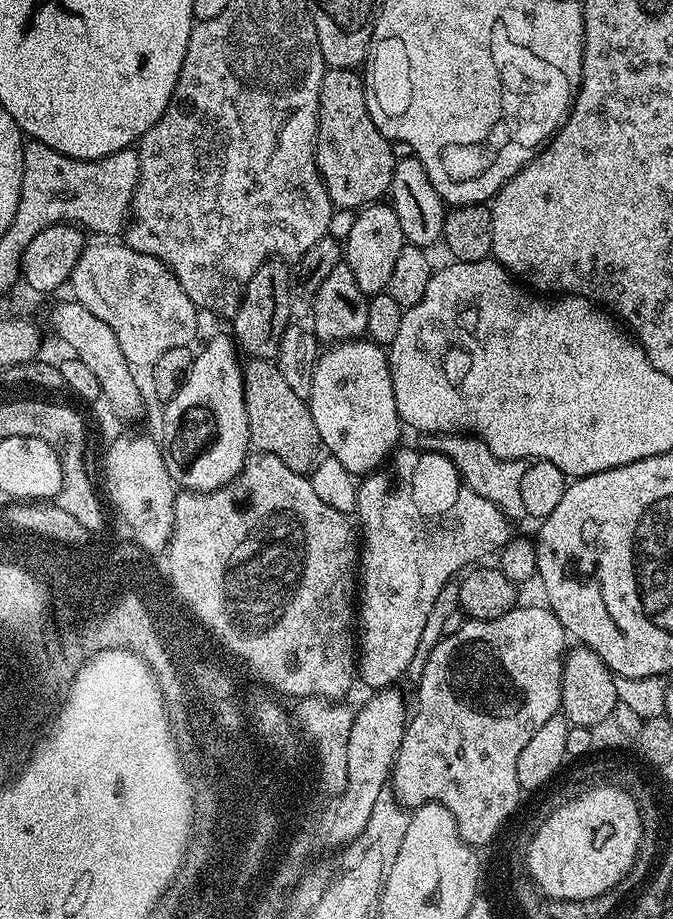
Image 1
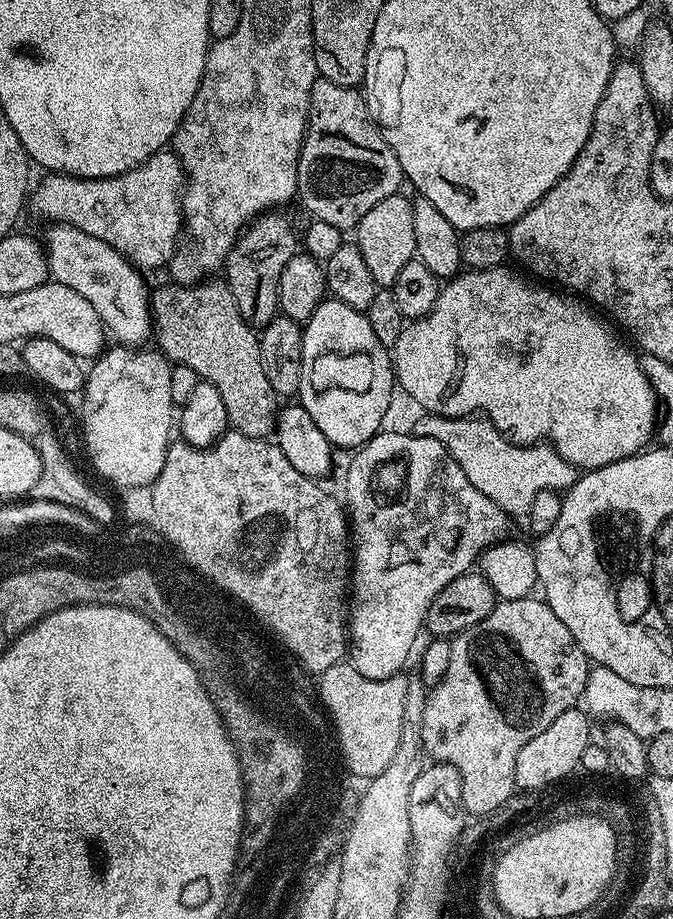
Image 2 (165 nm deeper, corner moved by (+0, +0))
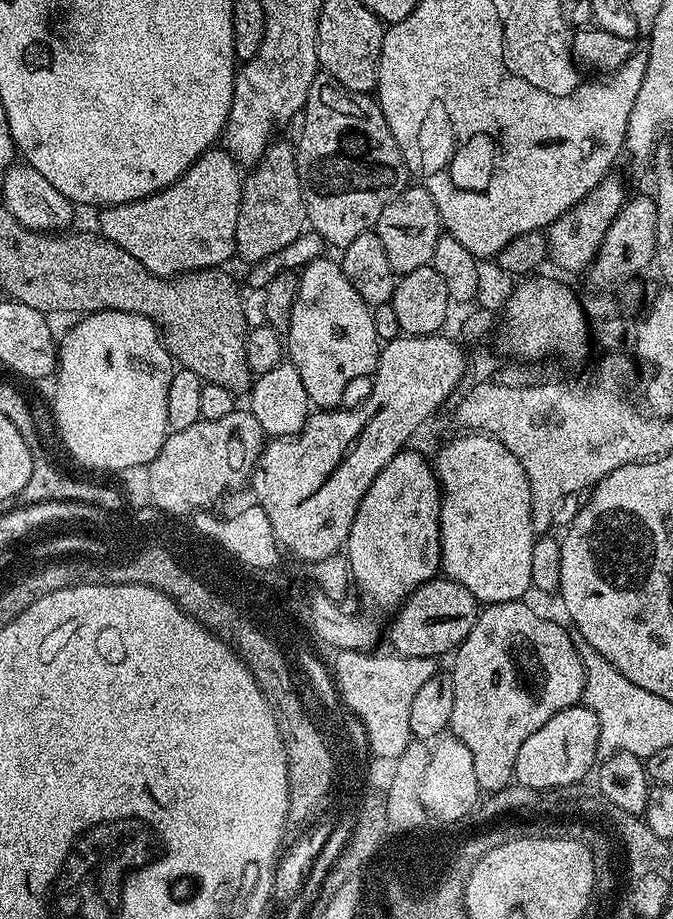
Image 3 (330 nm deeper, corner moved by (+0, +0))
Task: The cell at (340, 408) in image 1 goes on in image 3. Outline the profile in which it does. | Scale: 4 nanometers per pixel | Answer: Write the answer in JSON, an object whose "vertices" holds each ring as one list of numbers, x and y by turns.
{"vertices":[[328,259,312,261,299,273,300,285,286,333,290,363,298,370,302,386,306,386,309,405,320,410,335,409,348,384,359,376,371,377,378,355,372,308,350,286,343,267]]}

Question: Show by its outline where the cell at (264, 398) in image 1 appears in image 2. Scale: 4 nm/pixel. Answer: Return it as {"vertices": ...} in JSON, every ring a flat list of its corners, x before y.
{"vertices":[[220,278,198,284,167,283,150,296,155,347,169,361,190,366,203,383,222,394,222,406,226,406,228,423,235,431,250,438,267,437,276,426,278,397,262,370,257,329,242,318,230,286]]}

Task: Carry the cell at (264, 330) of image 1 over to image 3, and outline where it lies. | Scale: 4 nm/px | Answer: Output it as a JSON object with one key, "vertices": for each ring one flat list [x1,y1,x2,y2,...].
{"vertices":[[279,140,269,144,263,158,249,171,253,172,243,177,244,197,238,212,235,255,241,256,248,266,283,252,309,227,302,186,298,182,296,149,291,143]]}

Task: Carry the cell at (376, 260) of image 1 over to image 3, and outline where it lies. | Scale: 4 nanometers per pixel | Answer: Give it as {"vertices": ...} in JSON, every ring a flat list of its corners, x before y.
{"vertices":[[409,186,388,203,386,210,382,210,374,231,378,238,382,238,386,258,390,258,390,266,397,274,427,268,432,263,435,247,442,235,438,206,434,206,434,198,430,198,425,188]]}

